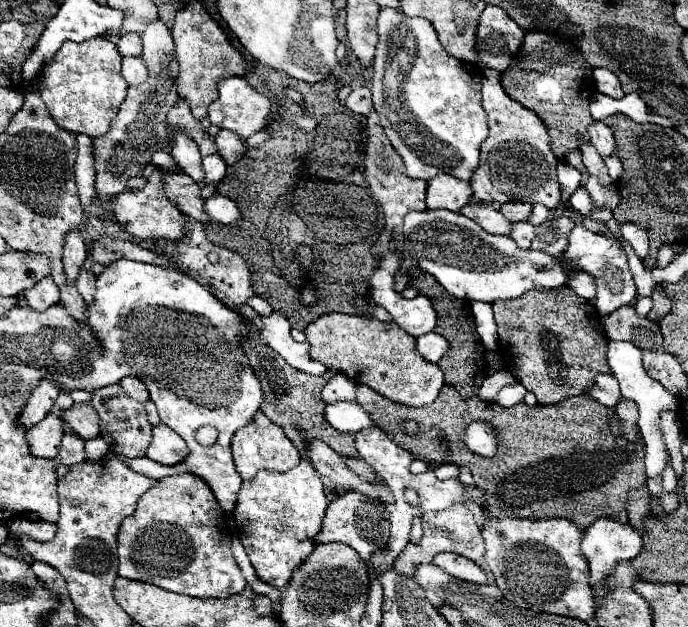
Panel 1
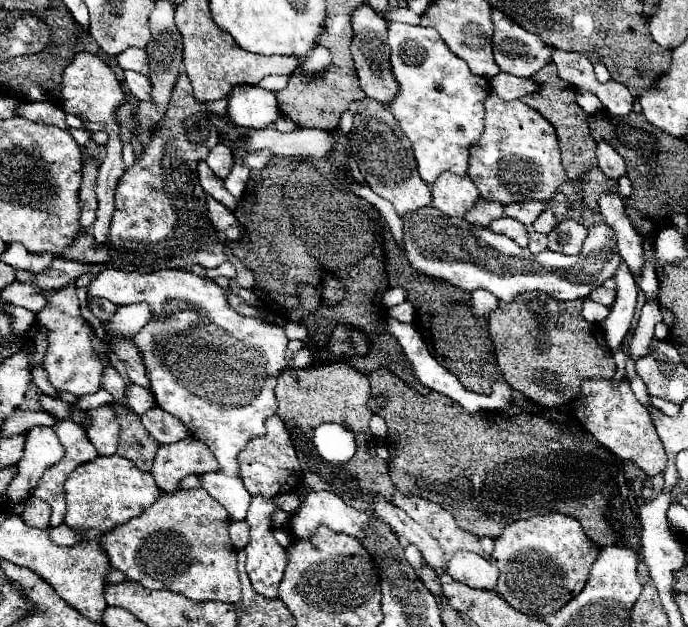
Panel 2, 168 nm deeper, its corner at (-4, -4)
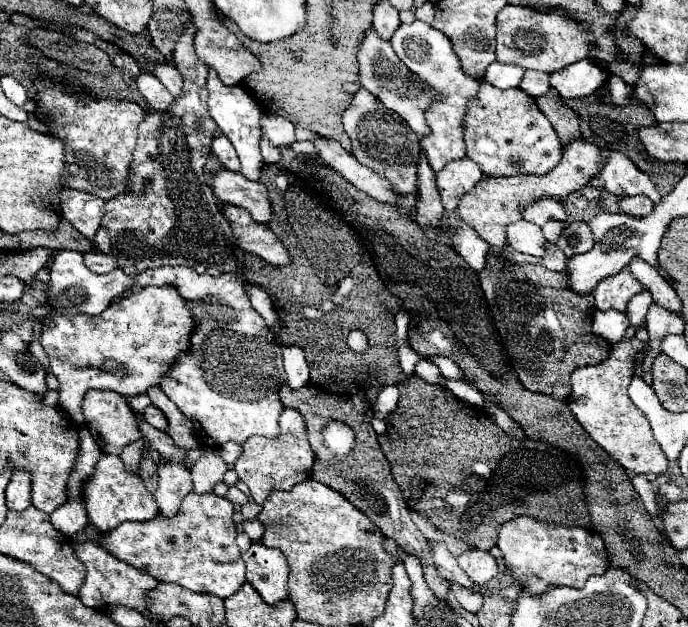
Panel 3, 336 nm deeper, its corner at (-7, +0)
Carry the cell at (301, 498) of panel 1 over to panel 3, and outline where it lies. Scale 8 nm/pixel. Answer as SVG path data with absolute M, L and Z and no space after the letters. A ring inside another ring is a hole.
M252 543L248 551L242 553L242 559L246 563L246 581L260 593L260 597L268 605L288 599L288 563L280 549Z

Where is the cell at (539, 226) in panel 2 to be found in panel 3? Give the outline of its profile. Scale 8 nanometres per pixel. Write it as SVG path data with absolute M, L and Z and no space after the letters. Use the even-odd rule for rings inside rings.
M554 219L548 221L548 223L542 227L544 237L546 237L546 241L550 241L550 243L556 243L556 241L558 241L562 229L564 229L564 223L562 223L562 221L554 221Z

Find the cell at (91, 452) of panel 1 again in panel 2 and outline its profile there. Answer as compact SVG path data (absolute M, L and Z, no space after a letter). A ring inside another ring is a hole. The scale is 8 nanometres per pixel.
M109 405L87 411L91 423L85 427L89 441L95 445L99 455L113 455L119 441L119 423Z

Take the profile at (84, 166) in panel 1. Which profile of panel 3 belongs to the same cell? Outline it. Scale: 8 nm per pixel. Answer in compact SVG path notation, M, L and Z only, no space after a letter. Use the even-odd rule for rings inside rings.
M64 189L60 193L60 213L66 217L86 239L94 241L104 215L104 201L84 191Z

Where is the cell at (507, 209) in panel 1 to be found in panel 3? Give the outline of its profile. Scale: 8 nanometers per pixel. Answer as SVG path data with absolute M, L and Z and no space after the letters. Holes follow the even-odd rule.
M540 199L536 203L532 203L530 207L524 209L524 219L534 223L534 225L544 225L548 219L556 219L556 221L566 221L568 213L564 209L564 205L556 199Z

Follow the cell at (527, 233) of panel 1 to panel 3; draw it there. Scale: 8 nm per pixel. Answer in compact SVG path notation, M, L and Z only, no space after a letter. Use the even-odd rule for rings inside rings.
M546 243L546 257L542 259L542 265L550 271L566 271L566 255L560 253L560 249L554 243Z

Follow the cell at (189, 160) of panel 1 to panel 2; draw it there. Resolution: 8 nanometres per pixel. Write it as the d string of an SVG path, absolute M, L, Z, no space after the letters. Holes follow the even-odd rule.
M201 161L201 163L197 165L197 175L199 175L199 183L201 183L201 187L205 189L207 195L211 195L213 199L225 203L231 211L237 207L239 201L237 201L231 193L227 193L227 189L223 187L223 181L213 175L213 171L207 167L205 161Z

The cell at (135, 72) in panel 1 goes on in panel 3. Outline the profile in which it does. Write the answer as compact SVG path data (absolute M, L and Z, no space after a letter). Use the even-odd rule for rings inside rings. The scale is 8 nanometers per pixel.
M140 73L138 79L136 79L136 85L140 89L140 93L144 95L144 99L148 101L148 105L154 109L154 111L166 111L174 97L168 93L168 89L160 83L160 79L156 79L154 75L150 73Z

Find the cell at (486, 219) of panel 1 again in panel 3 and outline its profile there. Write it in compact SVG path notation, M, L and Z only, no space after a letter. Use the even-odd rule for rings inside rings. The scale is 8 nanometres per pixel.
M518 221L506 227L508 231L508 245L514 251L534 255L534 257L544 257L544 235L538 225L532 225L528 221Z

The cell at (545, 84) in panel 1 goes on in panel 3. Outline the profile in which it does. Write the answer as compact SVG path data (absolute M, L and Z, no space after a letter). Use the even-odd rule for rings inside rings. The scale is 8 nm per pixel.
M554 89L550 93L546 93L544 97L536 99L536 103L538 103L540 111L552 123L562 145L568 145L568 141L582 137L580 127L578 127L578 115L560 101L560 95Z

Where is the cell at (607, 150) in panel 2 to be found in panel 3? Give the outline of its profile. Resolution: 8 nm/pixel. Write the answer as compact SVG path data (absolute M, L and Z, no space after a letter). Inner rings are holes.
M612 151L608 155L606 165L600 171L600 179L604 183L604 189L616 197L646 195L654 203L660 201L660 193L652 183L652 179L618 151Z

